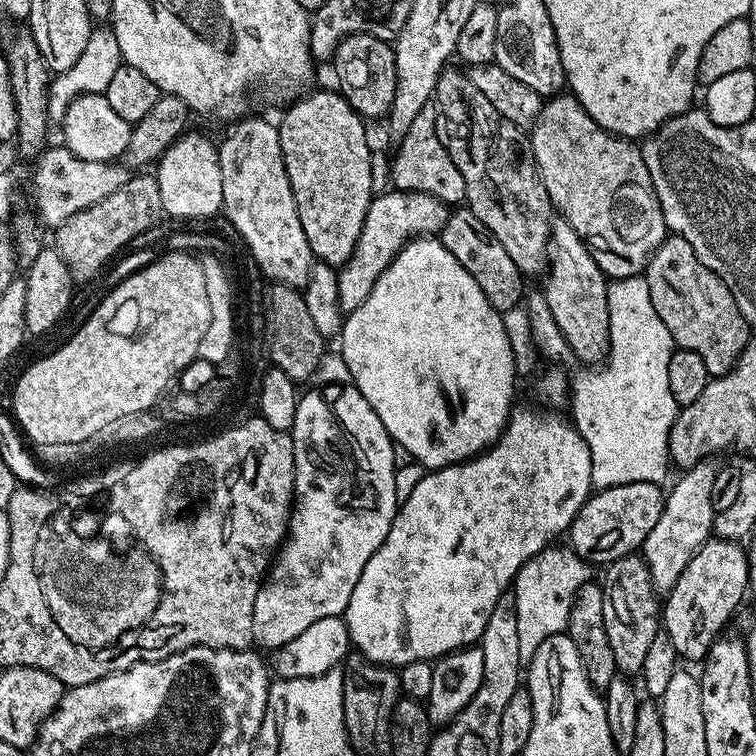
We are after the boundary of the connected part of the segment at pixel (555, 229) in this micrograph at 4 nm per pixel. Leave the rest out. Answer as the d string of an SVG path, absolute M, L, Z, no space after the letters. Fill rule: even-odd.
M563 218L552 221L552 234L548 238L548 258L546 261L546 275L543 277L542 291L550 314L554 314L554 322L558 322L558 330L564 335L564 343L581 360L581 365L596 366L607 357L610 342L610 314L608 313L608 286L609 281L604 271L594 262L590 250L578 238L578 234Z

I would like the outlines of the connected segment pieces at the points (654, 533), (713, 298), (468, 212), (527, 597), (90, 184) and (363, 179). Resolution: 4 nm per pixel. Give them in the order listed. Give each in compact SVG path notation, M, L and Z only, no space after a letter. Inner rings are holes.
M712 460L700 461L680 474L678 482L665 495L664 510L657 525L644 539L640 552L647 562L652 585L657 593L667 594L673 588L674 583L681 577L682 570L689 564L690 558L713 533L717 512L711 505L711 487L714 486L714 478L719 472L719 467L715 464Z
M669 234L654 250L648 260L646 279L650 286L650 302L658 310L658 318L666 330L670 330L672 342L676 348L694 350L702 358L709 377L724 376L738 362L742 350L748 345L750 325L738 310L734 294L694 254L694 246L686 238Z
M460 206L449 211L448 220L440 229L438 239L446 246L446 250L450 250L450 254L454 254L457 262L468 271L470 278L478 282L482 294L486 294L486 298L494 305L497 312L503 314L525 299L525 277L518 270L518 266L514 266L510 254L506 254L502 242L498 242L494 234L490 234L482 218L473 214L471 208Z
M556 547L543 548L534 558L527 560L514 581L518 654L524 662L534 658L538 646L547 636L563 633L567 629L574 594L578 594L580 587L590 580L590 565L583 556L573 552L571 547Z
M63 146L45 147L35 157L34 164L36 169L32 172L32 200L36 203L35 215L41 225L49 224L49 229L52 230L59 228L62 222L66 222L66 218L70 218L78 210L94 206L94 202L102 202L102 198L114 194L114 190L121 188L130 175L123 163L86 162Z
M312 92L301 95L295 102L289 103L284 112L284 117L278 120L280 130L280 145L284 155L286 174L290 178L290 186L294 190L294 202L298 210L298 222L302 222L302 230L306 234L306 242L310 242L313 257L321 264L339 266L348 261L350 254L354 254L354 246L358 242L358 234L362 234L362 226L366 222L366 210L370 206L374 195L372 189L372 148L368 145L368 132L364 129L365 121L352 109L347 95L339 96L336 92Z

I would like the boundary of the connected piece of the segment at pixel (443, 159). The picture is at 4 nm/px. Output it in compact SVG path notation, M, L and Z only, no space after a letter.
M429 102L425 108L418 110L418 118L414 118L410 130L399 137L398 144L400 149L392 160L392 180L399 191L430 194L449 206L459 205L465 199L462 174L458 174L458 166L454 166L448 153L448 145L442 139L435 103Z

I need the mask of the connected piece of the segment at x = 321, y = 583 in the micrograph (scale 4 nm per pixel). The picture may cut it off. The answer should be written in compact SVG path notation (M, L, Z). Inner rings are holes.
M353 383L346 384L320 384L308 393L301 395L296 401L296 413L294 414L294 426L290 433L294 446L294 507L288 522L287 537L275 557L274 563L266 573L266 579L261 583L258 590L258 598L254 598L254 630L253 641L261 649L275 650L281 648L290 638L298 638L302 630L314 626L318 618L330 618L331 616L343 616L346 606L350 602L350 594L354 594L354 586L358 586L358 578L362 578L362 570L366 570L366 562L382 546L386 534L390 534L390 526L396 517L398 496L396 500L396 452L394 441L389 436L386 426L374 414L370 402L362 398L362 394Z

